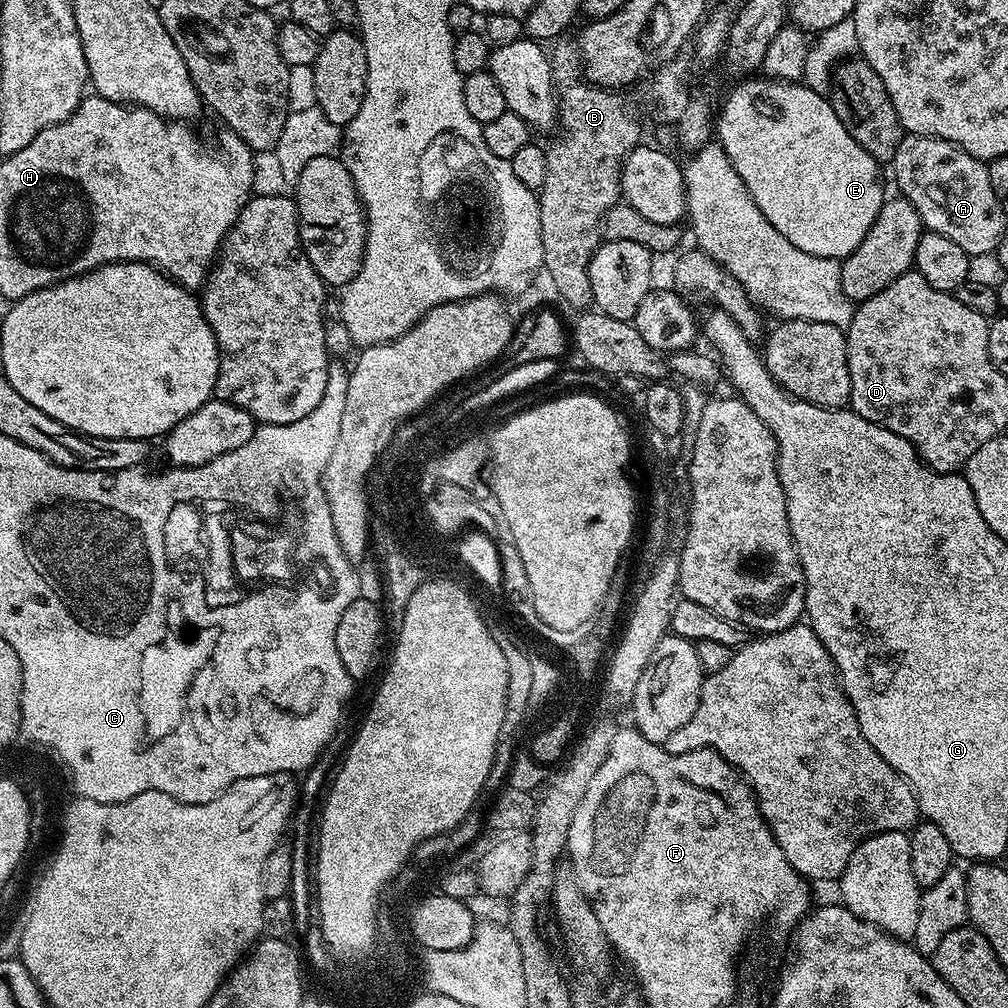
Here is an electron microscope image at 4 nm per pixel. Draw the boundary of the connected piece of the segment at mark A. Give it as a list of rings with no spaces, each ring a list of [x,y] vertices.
[[[908,134],[890,161],[890,168],[896,175],[899,195],[918,210],[920,223],[927,231],[946,234],[972,258],[995,253],[1000,237],[1006,232],[1006,213],[994,194],[994,186],[990,186],[985,161],[975,160],[957,144],[933,136]]]

